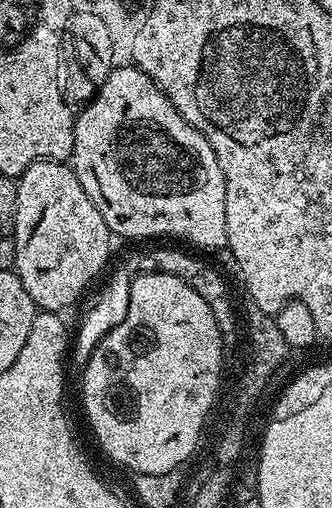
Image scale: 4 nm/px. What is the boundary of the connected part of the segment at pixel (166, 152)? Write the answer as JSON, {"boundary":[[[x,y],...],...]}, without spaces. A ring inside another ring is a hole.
{"boundary":[[[125,63],[121,69],[120,66],[113,68],[112,73],[99,85],[95,92],[96,98],[81,113],[79,110],[75,114],[74,147],[72,148],[70,164],[76,170],[78,183],[82,183],[82,191],[86,191],[86,195],[90,195],[94,207],[98,207],[98,211],[103,215],[109,230],[117,238],[185,237],[186,240],[193,241],[194,244],[201,245],[204,249],[223,250],[228,243],[228,236],[226,235],[226,187],[224,186],[222,167],[218,167],[218,159],[207,139],[174,108],[168,96],[159,89],[156,82],[151,81],[141,69],[136,68],[131,63]]]}

